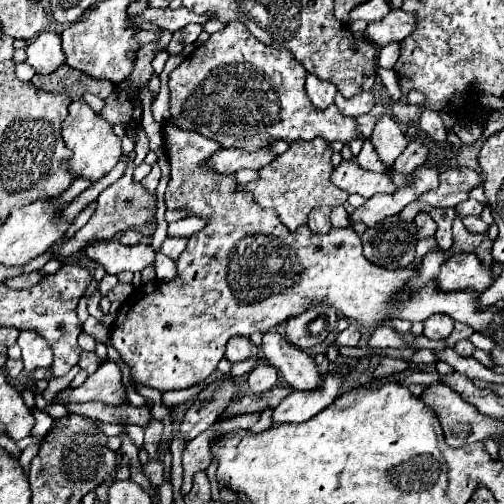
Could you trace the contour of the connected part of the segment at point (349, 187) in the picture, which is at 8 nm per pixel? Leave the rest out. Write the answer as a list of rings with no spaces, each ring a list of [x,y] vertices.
[[[356,157],[342,161],[334,167],[330,177],[340,189],[348,193],[358,193],[364,199],[370,199],[376,193],[394,193],[396,185],[386,173],[372,173],[358,165]]]

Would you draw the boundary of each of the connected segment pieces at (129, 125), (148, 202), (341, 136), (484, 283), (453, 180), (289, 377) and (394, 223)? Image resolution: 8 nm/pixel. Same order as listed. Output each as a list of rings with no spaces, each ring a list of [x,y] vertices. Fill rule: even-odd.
[[[142,45],[138,51],[138,63],[134,65],[132,75],[118,83],[114,91],[108,95],[104,109],[100,115],[108,123],[120,123],[126,127],[126,135],[136,141],[136,129],[140,129],[142,123],[142,99],[140,99],[140,87],[146,87],[152,77],[152,59],[154,59],[154,45]]]
[[[134,151],[128,155],[126,161],[126,171],[124,175],[112,183],[108,189],[104,189],[98,197],[98,207],[94,211],[94,215],[90,217],[90,221],[80,229],[76,231],[74,237],[70,237],[66,243],[62,243],[54,257],[60,257],[60,259],[66,259],[66,257],[72,257],[76,253],[80,253],[84,247],[92,245],[94,241],[100,241],[100,239],[114,239],[118,233],[122,231],[128,231],[128,229],[134,229],[134,227],[144,227],[146,223],[150,223],[156,215],[156,193],[150,193],[148,189],[144,189],[140,183],[136,183],[132,179],[132,169],[134,169]]]
[[[230,21],[228,27],[220,33],[212,33],[210,39],[196,47],[180,67],[176,67],[168,77],[170,87],[170,115],[172,123],[186,131],[198,131],[204,137],[218,141],[222,147],[238,147],[246,151],[256,151],[258,147],[266,147],[274,141],[310,141],[322,137],[326,141],[342,141],[350,143],[358,139],[354,135],[356,119],[342,115],[336,107],[328,107],[318,111],[312,107],[306,91],[306,69],[294,59],[288,49],[274,49],[258,41],[242,21]]]
[[[456,253],[440,267],[438,283],[448,291],[462,291],[466,287],[484,293],[494,283],[492,265],[484,265],[474,253]]]
[[[456,167],[446,169],[440,173],[440,185],[426,195],[422,195],[422,201],[428,201],[430,207],[454,207],[460,201],[468,199],[468,193],[474,187],[482,185],[482,175],[468,167]]]
[[[266,333],[262,341],[262,353],[270,365],[274,365],[284,381],[296,391],[314,391],[320,387],[322,375],[314,357],[298,347],[290,347],[280,333]]]
[[[392,215],[392,217],[386,217],[382,219],[382,223],[376,223],[374,227],[368,227],[362,235],[362,241],[364,241],[364,255],[366,259],[370,259],[372,263],[380,265],[380,267],[386,267],[386,269],[404,269],[408,265],[414,263],[416,259],[416,225],[414,223],[408,223],[408,221],[402,221],[400,215]]]

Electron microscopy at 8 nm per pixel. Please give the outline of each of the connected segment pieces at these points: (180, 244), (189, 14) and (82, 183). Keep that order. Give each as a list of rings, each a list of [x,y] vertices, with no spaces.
[[[166,237],[166,241],[162,243],[160,251],[162,251],[164,255],[168,255],[168,257],[172,257],[172,259],[176,261],[176,259],[180,257],[180,253],[184,251],[186,243],[188,243],[186,237]]]
[[[146,7],[140,17],[130,17],[130,21],[136,27],[150,21],[150,23],[158,25],[160,29],[168,29],[168,31],[178,31],[178,29],[190,25],[190,23],[204,25],[208,19],[212,19],[212,13],[196,15],[194,11],[190,11],[186,7],[178,7],[178,9],[152,9],[152,7]]]
[[[76,179],[76,181],[70,185],[70,191],[66,191],[64,195],[58,195],[58,197],[54,197],[54,199],[60,199],[62,203],[64,203],[64,201],[70,201],[70,199],[78,197],[82,191],[86,191],[88,187],[92,187],[92,181],[88,181],[88,179]]]

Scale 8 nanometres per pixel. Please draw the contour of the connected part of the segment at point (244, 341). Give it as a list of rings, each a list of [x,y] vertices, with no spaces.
[[[242,335],[232,337],[232,339],[228,341],[228,347],[226,347],[226,359],[228,359],[230,363],[244,361],[244,359],[256,355],[256,353],[258,353],[258,347],[250,341],[250,337],[242,337]]]

